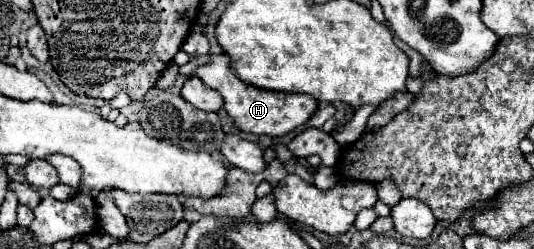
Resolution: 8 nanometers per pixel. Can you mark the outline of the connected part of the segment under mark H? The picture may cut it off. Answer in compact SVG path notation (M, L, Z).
M218 54L212 56L212 60L208 64L204 64L202 68L196 70L196 76L210 88L216 88L220 92L220 96L224 98L224 110L232 116L234 124L244 130L244 132L252 132L252 134L266 134L266 136L284 136L290 130L302 126L318 108L318 102L308 96L308 94L284 94L284 92L270 92L270 90L262 90L256 86L250 86L246 82L242 82L234 70L232 70L232 62L228 60L228 54Z

